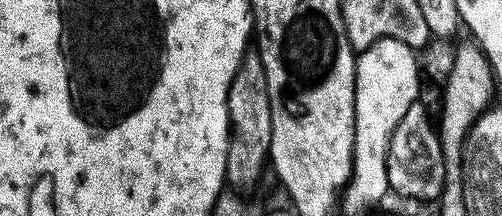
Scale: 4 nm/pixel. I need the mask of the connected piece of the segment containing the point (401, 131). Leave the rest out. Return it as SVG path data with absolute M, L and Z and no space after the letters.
M414 105L399 117L386 132L384 141L385 168L389 178L388 186L394 187L401 195L410 195L413 199L432 200L441 188L443 161L437 148L437 136L434 128L429 128L429 119L421 105Z

